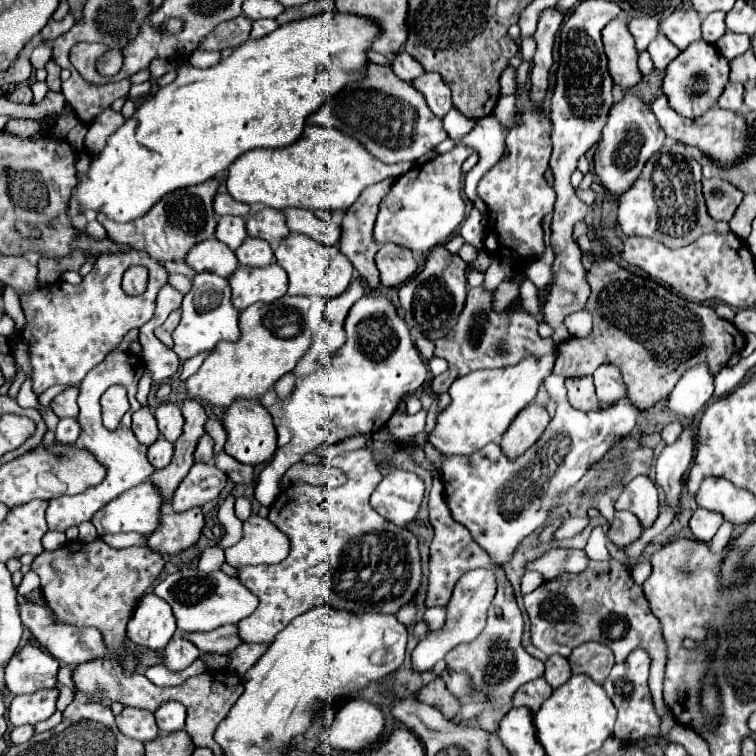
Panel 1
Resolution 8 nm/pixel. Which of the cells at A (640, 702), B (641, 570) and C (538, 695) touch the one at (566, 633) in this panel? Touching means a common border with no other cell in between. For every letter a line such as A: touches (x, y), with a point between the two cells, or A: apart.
A: touches (648, 675)
B: touches (633, 579)
C: apart

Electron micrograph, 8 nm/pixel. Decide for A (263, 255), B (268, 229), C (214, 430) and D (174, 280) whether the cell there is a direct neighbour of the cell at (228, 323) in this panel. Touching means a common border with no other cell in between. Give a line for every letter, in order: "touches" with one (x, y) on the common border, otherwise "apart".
A: apart
B: apart
C: apart
D: touches (190, 288)

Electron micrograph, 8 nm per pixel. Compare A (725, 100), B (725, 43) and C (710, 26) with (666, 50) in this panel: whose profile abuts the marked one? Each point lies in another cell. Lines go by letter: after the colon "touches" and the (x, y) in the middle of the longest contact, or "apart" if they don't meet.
A: apart
B: apart
C: apart

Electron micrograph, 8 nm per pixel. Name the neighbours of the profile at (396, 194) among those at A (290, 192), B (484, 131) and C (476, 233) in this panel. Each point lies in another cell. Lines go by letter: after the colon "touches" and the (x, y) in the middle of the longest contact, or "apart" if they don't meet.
A: touches (405, 172)
B: touches (462, 186)
C: touches (461, 223)

